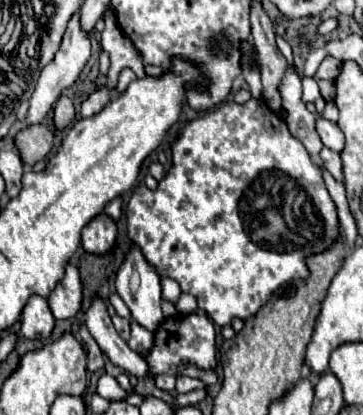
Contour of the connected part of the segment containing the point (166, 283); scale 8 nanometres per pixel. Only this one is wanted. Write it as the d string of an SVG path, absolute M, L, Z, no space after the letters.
M161 278L161 296L163 296L163 300L177 304L179 294L181 294L181 288L179 288L179 284L175 284L175 280Z

